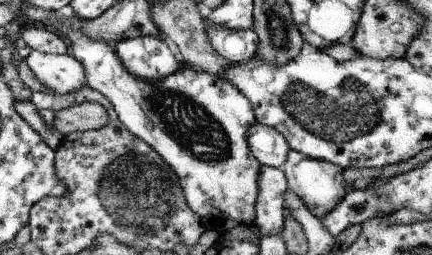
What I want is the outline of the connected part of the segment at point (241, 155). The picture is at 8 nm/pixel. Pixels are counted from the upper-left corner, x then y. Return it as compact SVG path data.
M68 28L66 32L62 33L66 39L70 40L72 46L73 57L80 61L85 67L85 73L88 77L87 86L95 91L101 92L106 99L112 101L114 112L120 117L121 123L126 127L126 130L135 137L138 137L142 142L145 142L149 147L152 147L163 161L166 161L167 166L174 171L174 174L178 177L179 183L181 184L183 195L187 200L187 205L190 207L194 214L197 214L201 220L209 221L209 229L214 231L221 231L223 235L228 233L237 226L254 226L255 222L255 203L257 202L258 196L258 173L261 164L256 160L254 155L251 155L249 148L247 147L246 137L248 127L256 124L258 121L254 116L254 111L250 101L242 95L241 91L238 91L236 87L233 87L228 81L225 81L220 76L214 76L210 72L203 72L195 70L190 66L181 64L180 68L171 75L168 75L165 79L160 79L157 82L154 80L144 80L136 78L131 74L126 67L123 67L121 60L118 58L117 51L114 46L105 43L101 40L91 39L86 36L81 30L74 30Z

